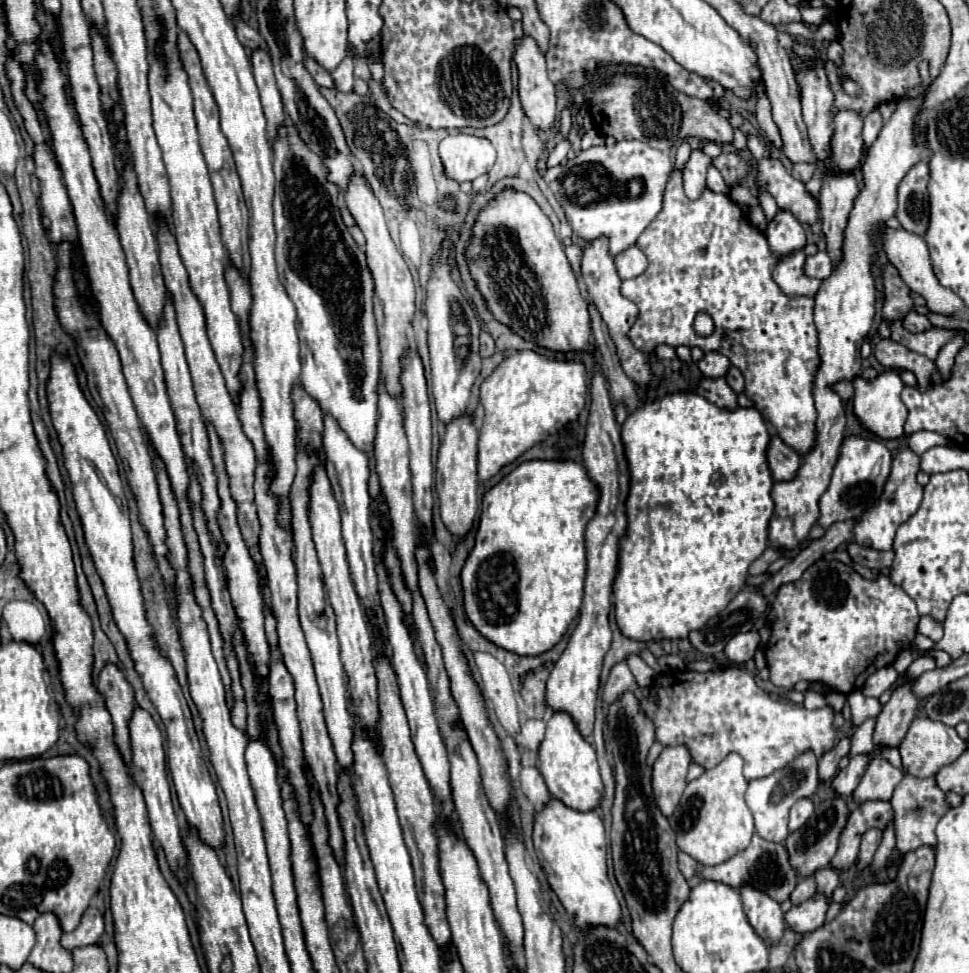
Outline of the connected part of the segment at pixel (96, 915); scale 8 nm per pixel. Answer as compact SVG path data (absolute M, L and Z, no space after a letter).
M89 907L81 917L79 927L71 933L63 933L61 945L67 951L73 951L75 947L93 945L93 943L99 941L101 933L103 933L103 915L95 907Z

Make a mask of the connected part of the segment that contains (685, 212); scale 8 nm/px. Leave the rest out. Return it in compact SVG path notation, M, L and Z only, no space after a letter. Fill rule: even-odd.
M675 171L667 183L663 209L647 225L635 243L647 255L647 269L633 279L623 281L621 293L639 307L639 319L629 331L629 339L641 351L653 353L657 345L667 343L671 347L697 345L701 349L719 351L729 357L745 375L745 395L775 427L777 437L795 449L801 457L815 445L815 421L817 411L813 403L813 377L821 357L817 353L817 329L813 323L813 299L795 297L789 299L781 293L771 277L775 269L775 257L771 255L765 235L749 223L749 217L727 195L703 191L701 199L691 203L683 191L681 173ZM697 313L711 315L715 329L711 335L701 337L693 329Z

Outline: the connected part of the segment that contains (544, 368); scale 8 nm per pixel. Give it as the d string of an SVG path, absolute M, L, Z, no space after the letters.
M519 351L503 359L503 363L481 383L479 401L485 415L479 429L479 479L489 481L501 467L513 463L547 435L577 419L585 405L585 395L587 385L583 363L551 361L535 351Z

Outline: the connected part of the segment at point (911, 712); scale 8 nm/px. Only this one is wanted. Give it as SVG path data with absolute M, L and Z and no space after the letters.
M903 685L893 691L889 703L885 703L883 711L877 717L873 743L877 747L899 747L909 725L917 717L919 701L911 693L911 685Z

